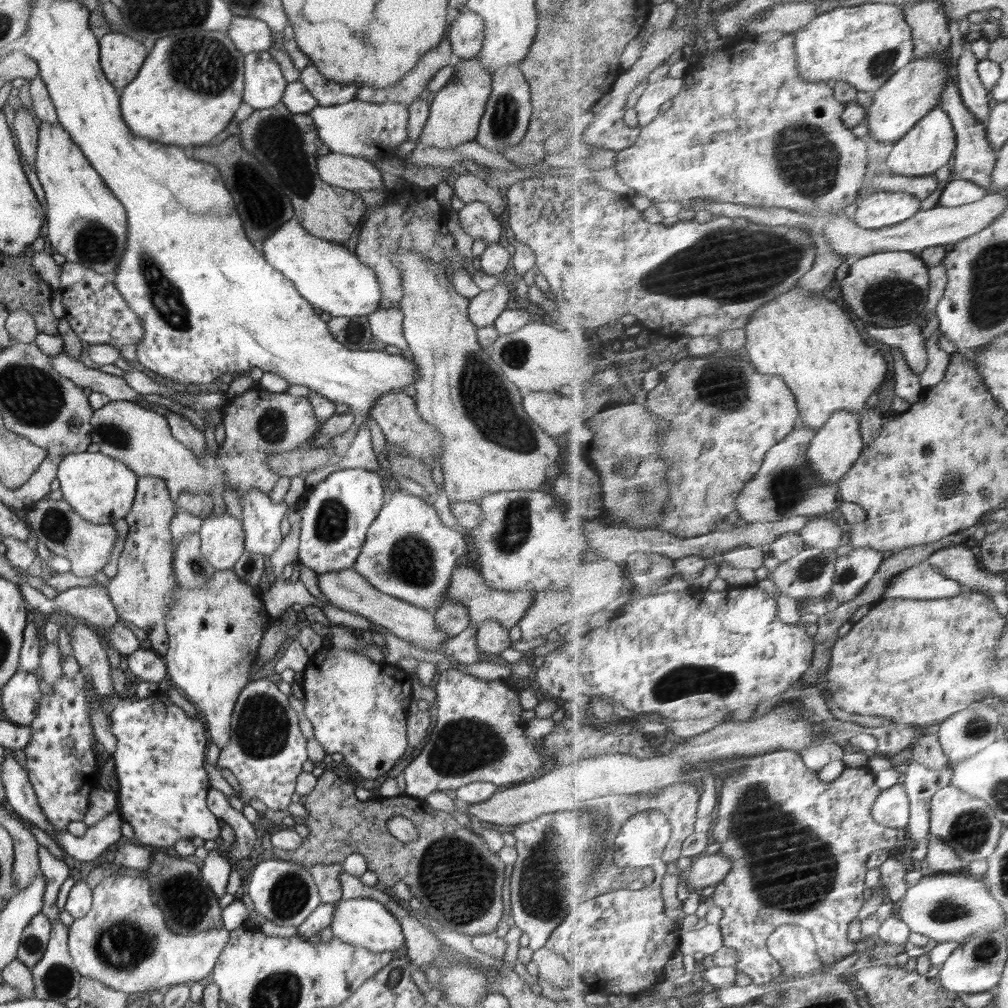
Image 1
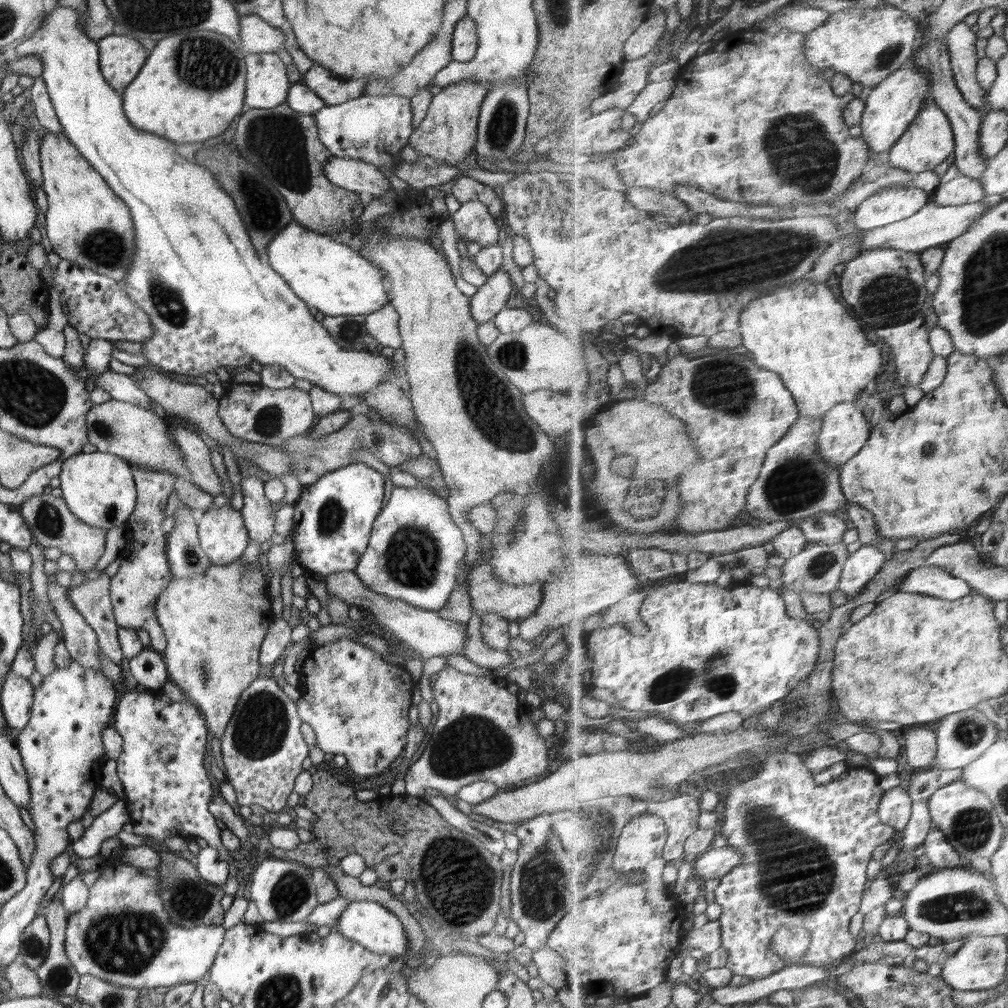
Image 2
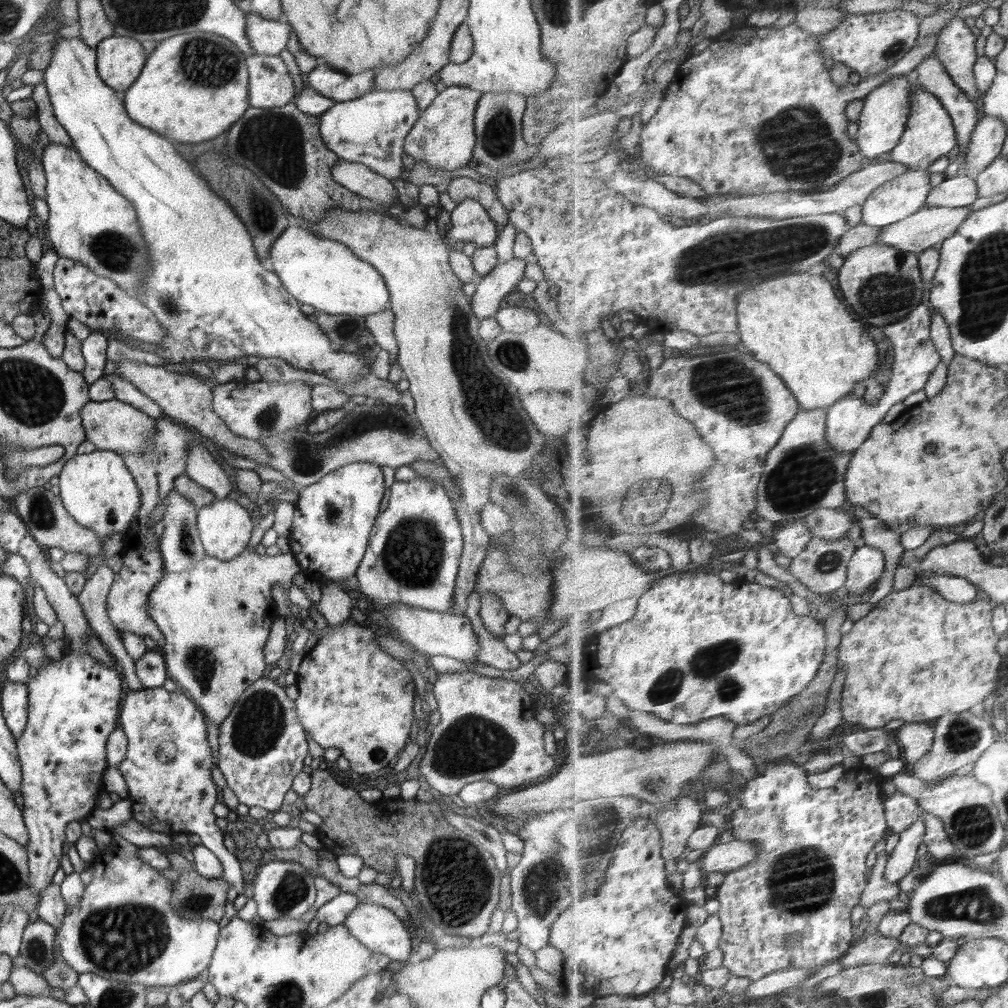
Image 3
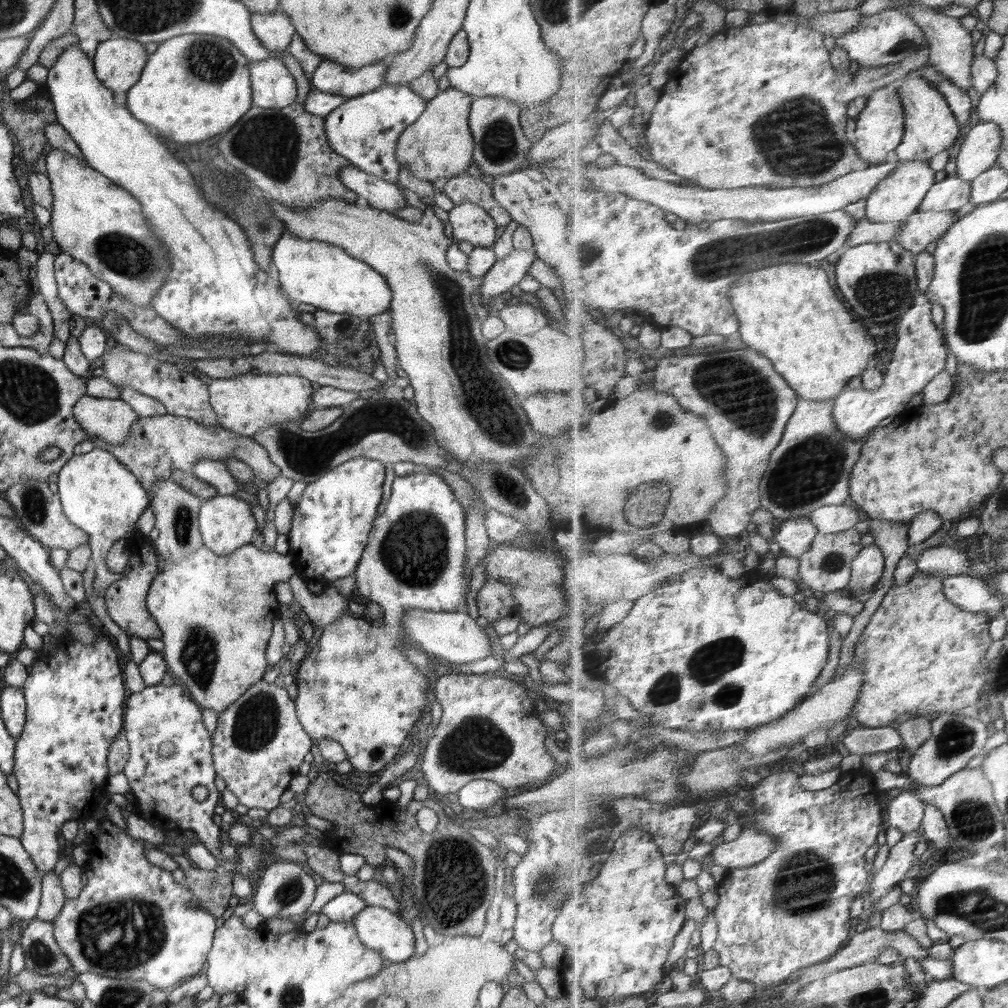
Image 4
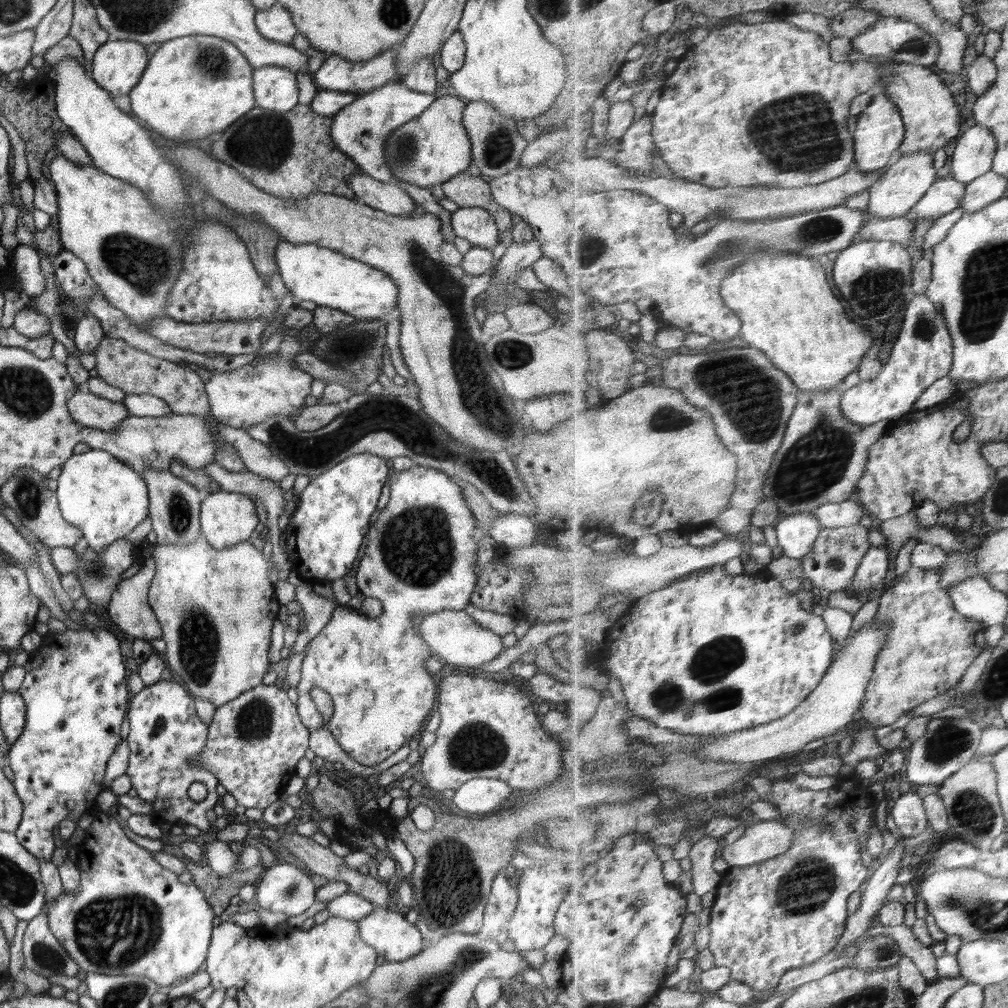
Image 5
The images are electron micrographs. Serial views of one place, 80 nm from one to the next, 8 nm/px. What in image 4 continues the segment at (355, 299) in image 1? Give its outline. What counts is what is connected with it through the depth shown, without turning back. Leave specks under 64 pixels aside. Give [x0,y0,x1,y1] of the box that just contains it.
[272,230,393,318]

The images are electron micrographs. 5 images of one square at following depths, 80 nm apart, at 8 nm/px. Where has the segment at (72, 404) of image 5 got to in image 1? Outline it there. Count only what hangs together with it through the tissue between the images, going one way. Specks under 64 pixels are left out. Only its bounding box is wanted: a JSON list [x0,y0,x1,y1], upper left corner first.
[89,384,318,504]

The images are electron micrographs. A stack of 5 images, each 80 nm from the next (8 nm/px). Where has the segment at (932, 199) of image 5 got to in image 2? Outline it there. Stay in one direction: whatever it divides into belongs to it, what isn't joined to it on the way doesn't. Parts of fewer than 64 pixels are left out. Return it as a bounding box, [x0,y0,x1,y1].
[933,174,986,206]

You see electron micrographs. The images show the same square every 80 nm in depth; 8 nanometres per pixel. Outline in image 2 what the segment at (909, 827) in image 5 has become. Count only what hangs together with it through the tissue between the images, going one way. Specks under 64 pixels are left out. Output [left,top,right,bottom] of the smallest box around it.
[879,784,914,832]

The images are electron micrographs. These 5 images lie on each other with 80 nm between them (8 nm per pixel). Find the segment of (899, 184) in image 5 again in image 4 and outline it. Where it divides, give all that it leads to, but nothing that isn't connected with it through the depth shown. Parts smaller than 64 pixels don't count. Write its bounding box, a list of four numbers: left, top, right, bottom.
[867,161,936,222]

